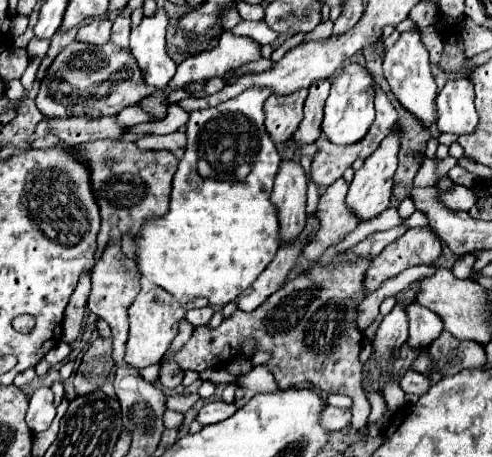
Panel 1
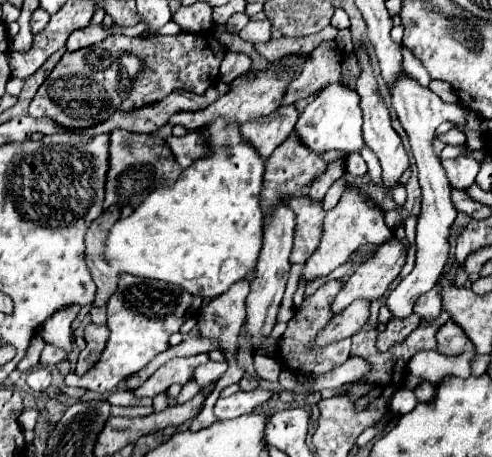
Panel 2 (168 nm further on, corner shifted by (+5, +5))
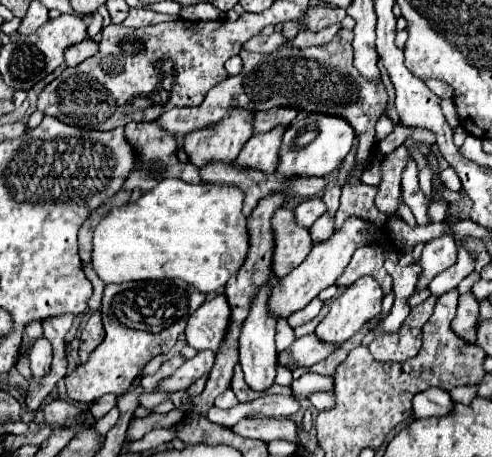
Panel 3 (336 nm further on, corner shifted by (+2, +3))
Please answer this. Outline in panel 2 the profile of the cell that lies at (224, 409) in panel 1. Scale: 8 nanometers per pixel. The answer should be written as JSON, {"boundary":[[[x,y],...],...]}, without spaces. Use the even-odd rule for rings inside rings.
{"boundary":[[[254,389],[254,391],[238,391],[226,399],[218,399],[214,405],[214,415],[224,421],[224,419],[236,419],[240,415],[252,413],[260,405],[264,405],[274,391],[270,389]]]}

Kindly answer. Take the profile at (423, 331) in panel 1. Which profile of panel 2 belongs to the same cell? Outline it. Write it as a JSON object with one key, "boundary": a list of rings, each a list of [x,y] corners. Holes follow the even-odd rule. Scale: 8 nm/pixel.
{"boundary":[[[440,281],[434,285],[434,289],[430,289],[428,293],[424,293],[416,303],[414,303],[414,313],[418,313],[424,321],[430,321],[434,317],[440,315],[442,311],[442,287]]]}

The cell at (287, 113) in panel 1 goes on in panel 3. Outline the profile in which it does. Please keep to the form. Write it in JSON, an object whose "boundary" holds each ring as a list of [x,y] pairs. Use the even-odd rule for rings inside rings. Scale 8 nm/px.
{"boundary":[[[277,125],[267,133],[253,135],[241,149],[237,163],[245,167],[257,167],[261,171],[273,173],[279,163],[279,149],[281,149],[281,137],[285,133],[285,125]]]}

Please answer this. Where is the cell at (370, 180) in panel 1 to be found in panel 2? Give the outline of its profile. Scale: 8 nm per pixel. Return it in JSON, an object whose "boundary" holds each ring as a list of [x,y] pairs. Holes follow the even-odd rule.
{"boundary":[[[350,187],[342,195],[338,205],[326,213],[326,217],[324,217],[324,233],[322,233],[320,245],[312,253],[312,257],[308,257],[308,261],[304,263],[304,271],[302,271],[300,279],[304,283],[310,283],[310,281],[314,281],[318,277],[326,277],[336,267],[344,265],[350,259],[350,255],[354,251],[358,251],[358,247],[368,245],[368,243],[382,245],[382,243],[386,243],[390,239],[392,239],[392,231],[386,227],[384,213],[376,207],[374,199],[368,193],[364,193],[362,189],[358,189],[358,187]]]}

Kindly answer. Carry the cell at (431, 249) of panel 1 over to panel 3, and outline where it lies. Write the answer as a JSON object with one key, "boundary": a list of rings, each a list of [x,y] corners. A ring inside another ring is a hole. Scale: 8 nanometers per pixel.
{"boundary":[[[361,277],[353,285],[349,285],[343,295],[339,295],[335,301],[331,301],[331,309],[329,309],[327,317],[323,319],[323,323],[315,329],[315,333],[323,341],[339,347],[343,341],[353,337],[369,319],[373,319],[381,313],[381,301],[383,301],[383,291],[381,291],[379,283],[373,277]]]}

